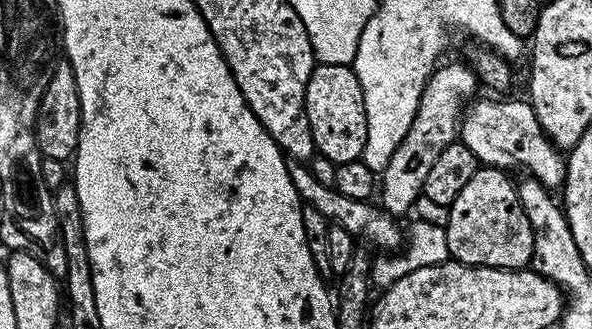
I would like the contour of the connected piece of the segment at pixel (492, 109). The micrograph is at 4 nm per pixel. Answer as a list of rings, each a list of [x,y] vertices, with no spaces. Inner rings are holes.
[[[526,98],[511,99],[508,103],[478,99],[464,110],[458,134],[462,143],[472,151],[473,157],[477,157],[484,167],[527,167],[526,174],[532,179],[538,179],[544,187],[562,188],[567,176],[567,160],[564,152],[541,129],[541,121],[537,121],[537,113],[530,102]]]

